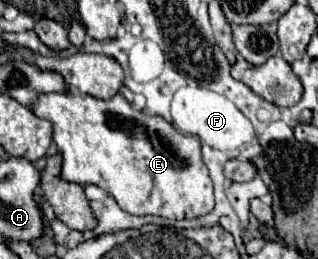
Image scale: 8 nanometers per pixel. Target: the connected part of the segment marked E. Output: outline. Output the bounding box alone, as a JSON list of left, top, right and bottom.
[32,93,214,219]

